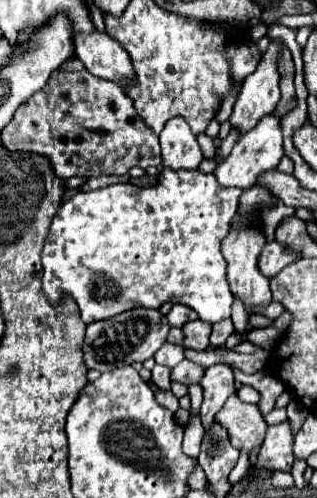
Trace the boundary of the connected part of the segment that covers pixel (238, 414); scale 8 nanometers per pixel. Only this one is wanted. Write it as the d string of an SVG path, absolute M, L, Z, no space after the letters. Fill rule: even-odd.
M232 394L222 410L216 414L216 420L220 420L224 428L228 428L232 446L240 452L250 456L256 448L264 444L268 424L256 404L246 404L238 400L236 394Z

